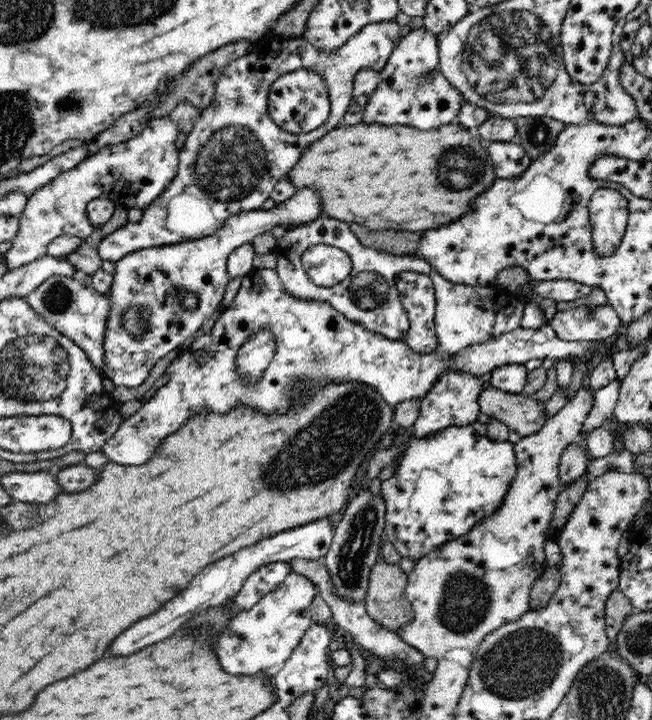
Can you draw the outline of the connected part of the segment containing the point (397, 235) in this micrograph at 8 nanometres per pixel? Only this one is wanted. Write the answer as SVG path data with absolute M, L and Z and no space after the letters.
M350 224L352 232L358 236L358 241L362 246L372 248L377 252L384 252L395 256L420 257L418 253L419 242L423 237L422 232L394 232L394 230L368 230L366 226L360 224Z

